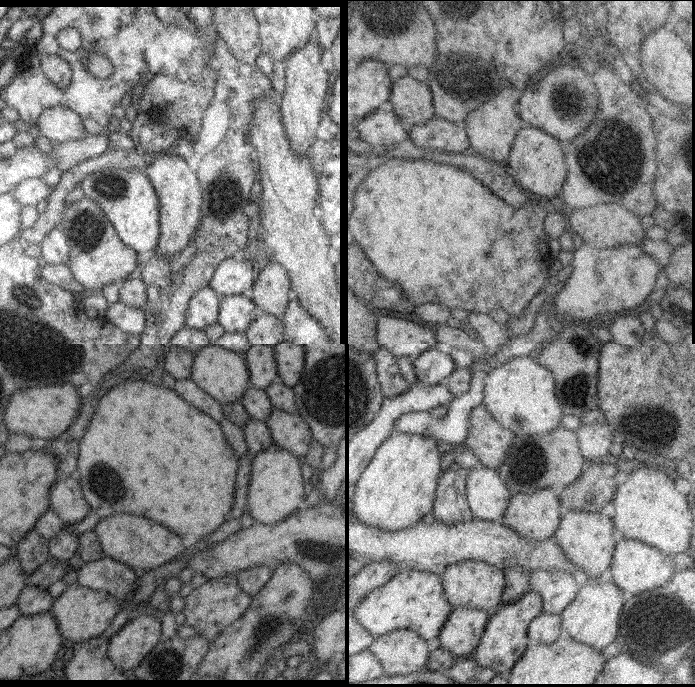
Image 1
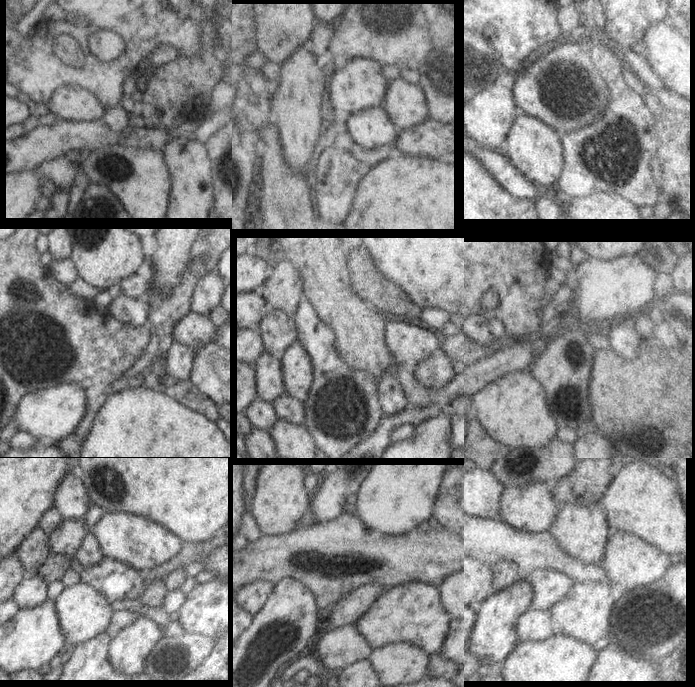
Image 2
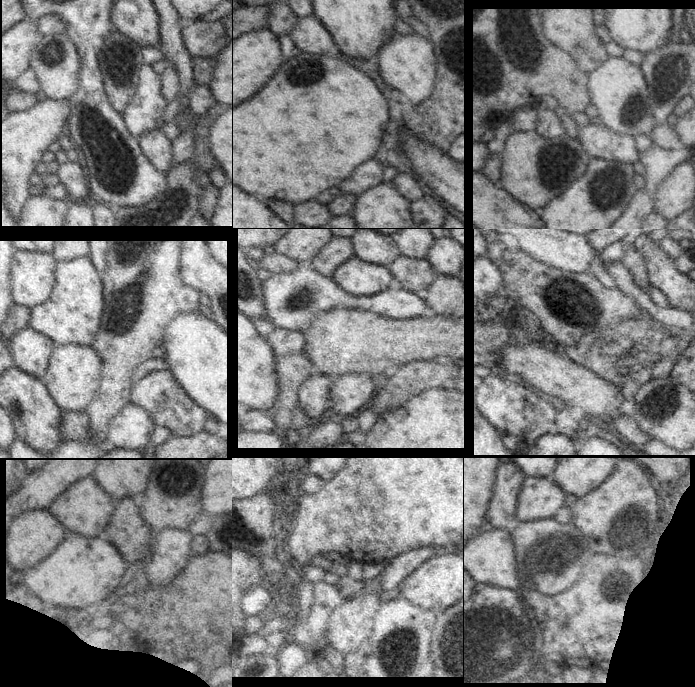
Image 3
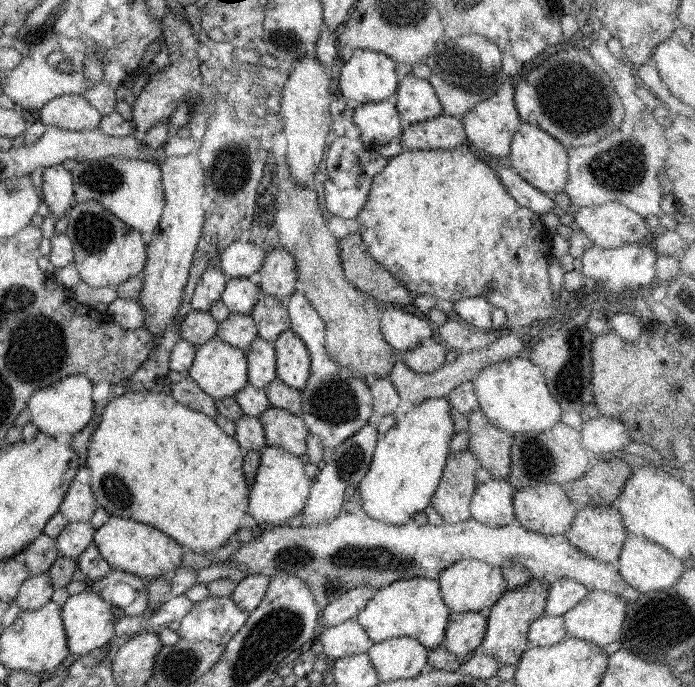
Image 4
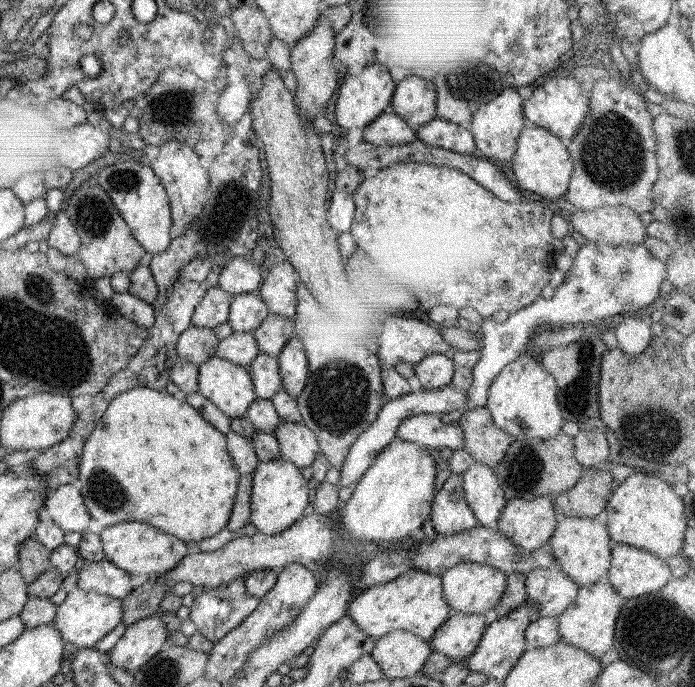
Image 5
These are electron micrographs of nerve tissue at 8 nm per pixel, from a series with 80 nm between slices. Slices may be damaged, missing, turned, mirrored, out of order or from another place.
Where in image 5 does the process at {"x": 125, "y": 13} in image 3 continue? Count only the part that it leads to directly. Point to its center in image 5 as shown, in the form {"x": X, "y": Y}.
{"x": 145, "y": 640}

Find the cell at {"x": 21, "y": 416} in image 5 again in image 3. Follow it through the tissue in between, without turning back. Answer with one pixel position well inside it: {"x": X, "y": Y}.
{"x": 407, "y": 64}

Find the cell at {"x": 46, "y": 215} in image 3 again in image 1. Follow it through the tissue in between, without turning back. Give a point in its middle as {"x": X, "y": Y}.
{"x": 362, "y": 667}

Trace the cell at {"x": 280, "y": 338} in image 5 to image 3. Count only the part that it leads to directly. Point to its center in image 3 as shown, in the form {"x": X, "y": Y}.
{"x": 415, "y": 275}

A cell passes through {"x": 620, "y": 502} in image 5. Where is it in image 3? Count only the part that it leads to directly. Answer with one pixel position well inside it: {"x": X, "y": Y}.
{"x": 79, "y": 572}

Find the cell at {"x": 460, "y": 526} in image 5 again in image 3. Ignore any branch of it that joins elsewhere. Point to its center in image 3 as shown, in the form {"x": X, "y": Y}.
{"x": 168, "y": 403}

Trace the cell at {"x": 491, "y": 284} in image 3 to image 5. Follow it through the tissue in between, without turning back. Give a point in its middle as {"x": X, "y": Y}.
{"x": 241, "y": 275}

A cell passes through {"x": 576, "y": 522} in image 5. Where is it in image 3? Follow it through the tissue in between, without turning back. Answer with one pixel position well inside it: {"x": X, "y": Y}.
{"x": 84, "y": 509}

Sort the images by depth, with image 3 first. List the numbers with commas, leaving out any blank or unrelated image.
3, 4, 2, 1, 5

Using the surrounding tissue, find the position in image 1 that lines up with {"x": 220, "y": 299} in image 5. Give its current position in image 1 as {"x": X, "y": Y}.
{"x": 212, "y": 306}

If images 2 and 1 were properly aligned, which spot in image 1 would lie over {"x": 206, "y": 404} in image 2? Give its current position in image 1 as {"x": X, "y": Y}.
{"x": 205, "y": 399}

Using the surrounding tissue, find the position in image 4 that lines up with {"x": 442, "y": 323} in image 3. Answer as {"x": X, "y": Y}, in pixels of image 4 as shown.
{"x": 303, "y": 266}

